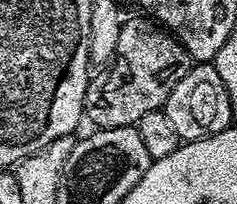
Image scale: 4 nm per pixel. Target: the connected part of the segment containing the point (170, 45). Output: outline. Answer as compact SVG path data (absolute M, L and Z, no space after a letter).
M140 16L133 20L132 17L125 19L116 47L120 72L124 75L120 88L104 88L100 96L96 90L88 93L86 116L96 123L97 129L131 128L139 125L146 114L161 111L174 86L178 86L178 82L182 82L182 78L186 78L188 71L194 67L191 54L171 32L161 27L155 19Z

